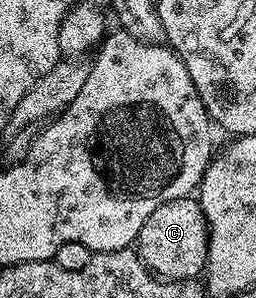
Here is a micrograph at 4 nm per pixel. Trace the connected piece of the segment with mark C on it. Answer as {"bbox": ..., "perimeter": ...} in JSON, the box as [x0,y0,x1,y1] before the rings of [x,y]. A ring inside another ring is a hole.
{"bbox":[135,197,209,281],"perimeter":[[[186,197],[167,201],[143,221],[143,229],[139,229],[135,244],[137,256],[145,262],[145,267],[154,275],[166,281],[193,281],[204,272],[205,257],[209,251],[209,231],[205,227],[205,214],[201,211],[201,204],[196,198]]]}

